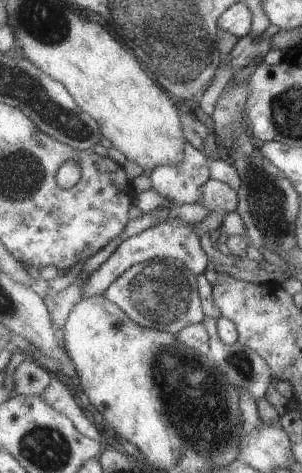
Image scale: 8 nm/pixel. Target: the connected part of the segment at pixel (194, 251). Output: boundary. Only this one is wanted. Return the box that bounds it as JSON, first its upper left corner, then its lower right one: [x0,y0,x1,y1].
[83,223,207,296]

